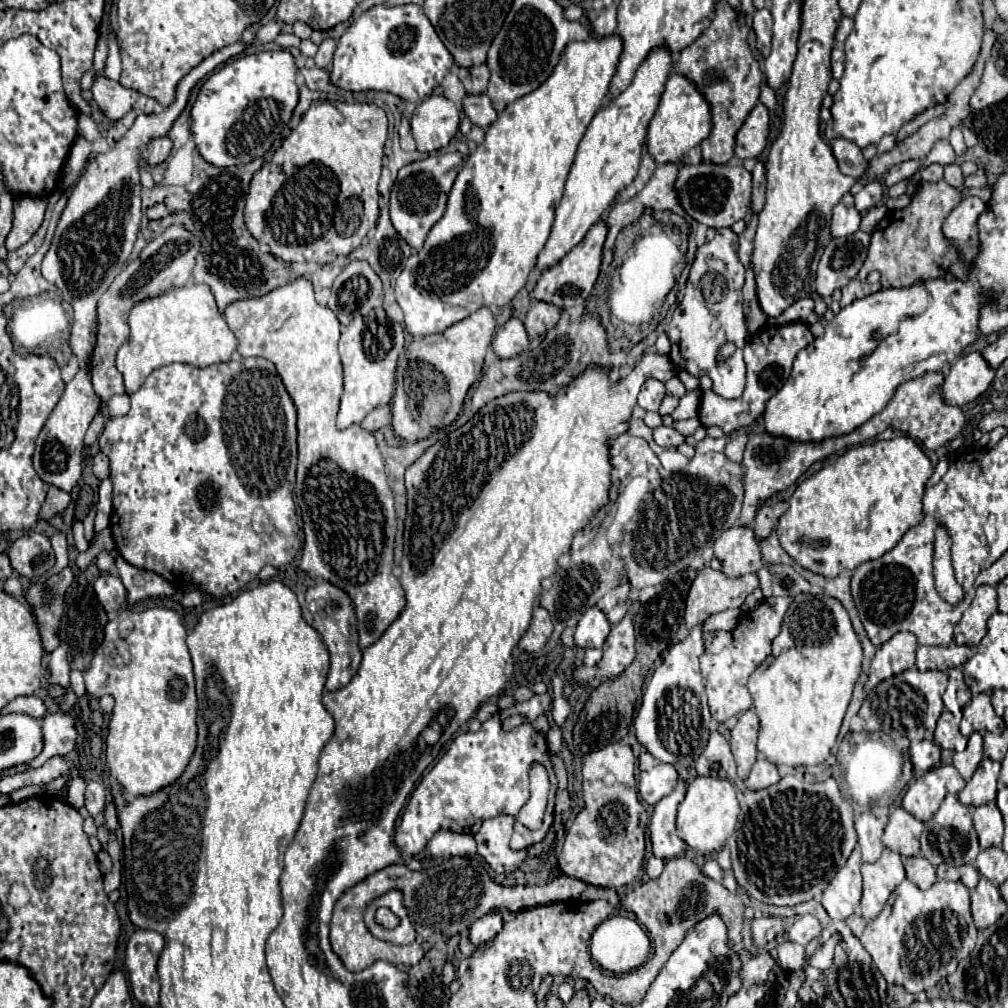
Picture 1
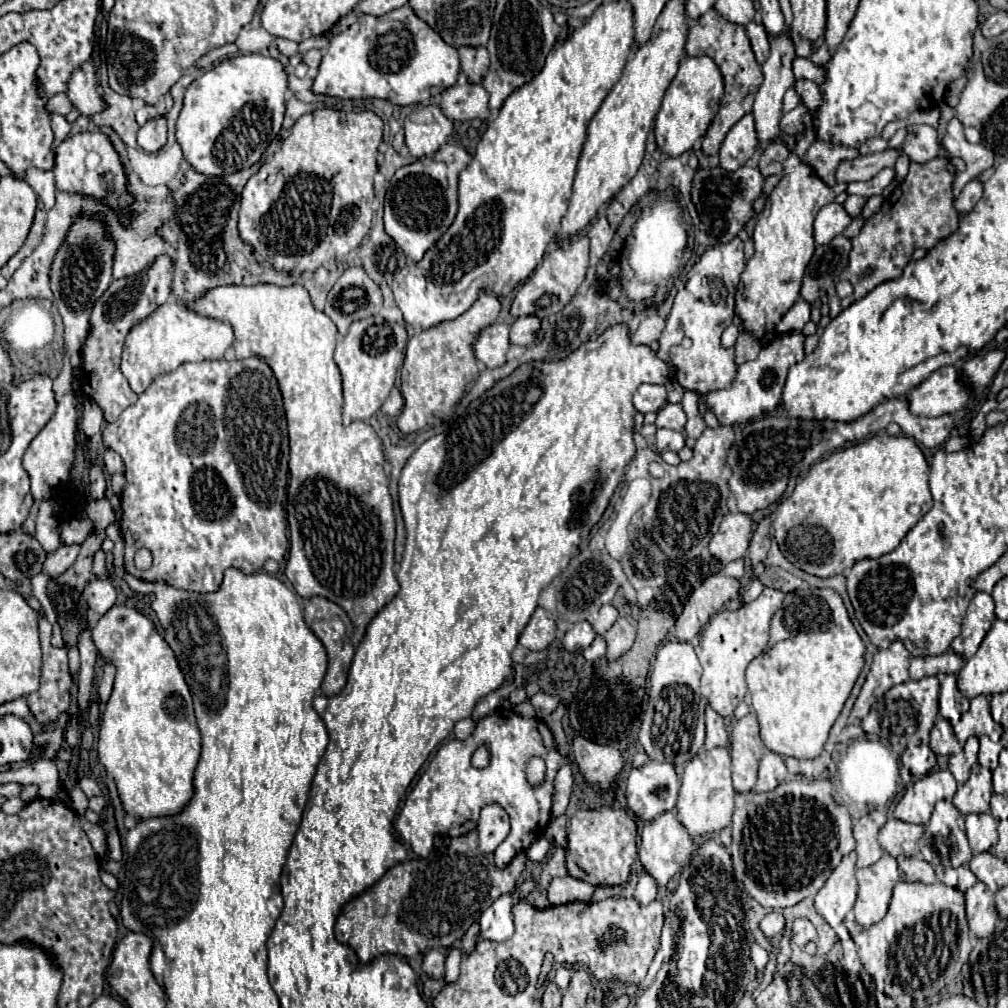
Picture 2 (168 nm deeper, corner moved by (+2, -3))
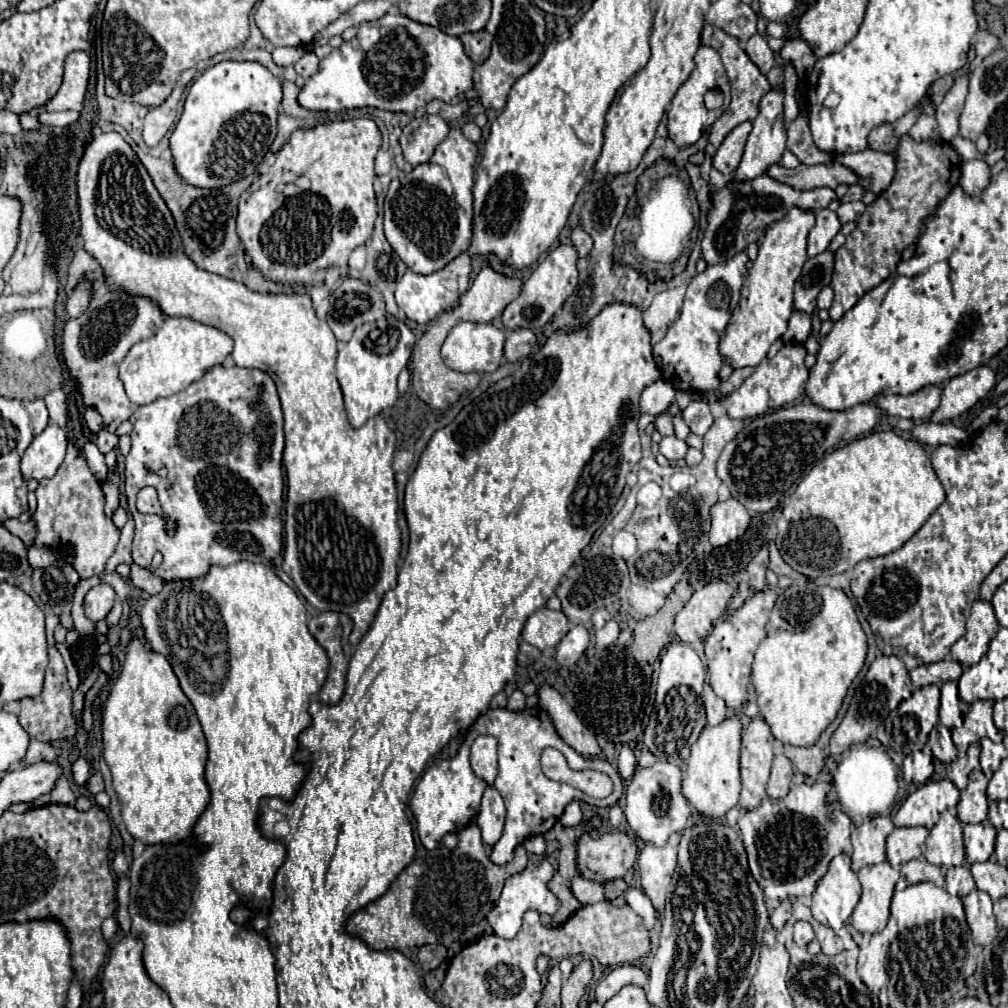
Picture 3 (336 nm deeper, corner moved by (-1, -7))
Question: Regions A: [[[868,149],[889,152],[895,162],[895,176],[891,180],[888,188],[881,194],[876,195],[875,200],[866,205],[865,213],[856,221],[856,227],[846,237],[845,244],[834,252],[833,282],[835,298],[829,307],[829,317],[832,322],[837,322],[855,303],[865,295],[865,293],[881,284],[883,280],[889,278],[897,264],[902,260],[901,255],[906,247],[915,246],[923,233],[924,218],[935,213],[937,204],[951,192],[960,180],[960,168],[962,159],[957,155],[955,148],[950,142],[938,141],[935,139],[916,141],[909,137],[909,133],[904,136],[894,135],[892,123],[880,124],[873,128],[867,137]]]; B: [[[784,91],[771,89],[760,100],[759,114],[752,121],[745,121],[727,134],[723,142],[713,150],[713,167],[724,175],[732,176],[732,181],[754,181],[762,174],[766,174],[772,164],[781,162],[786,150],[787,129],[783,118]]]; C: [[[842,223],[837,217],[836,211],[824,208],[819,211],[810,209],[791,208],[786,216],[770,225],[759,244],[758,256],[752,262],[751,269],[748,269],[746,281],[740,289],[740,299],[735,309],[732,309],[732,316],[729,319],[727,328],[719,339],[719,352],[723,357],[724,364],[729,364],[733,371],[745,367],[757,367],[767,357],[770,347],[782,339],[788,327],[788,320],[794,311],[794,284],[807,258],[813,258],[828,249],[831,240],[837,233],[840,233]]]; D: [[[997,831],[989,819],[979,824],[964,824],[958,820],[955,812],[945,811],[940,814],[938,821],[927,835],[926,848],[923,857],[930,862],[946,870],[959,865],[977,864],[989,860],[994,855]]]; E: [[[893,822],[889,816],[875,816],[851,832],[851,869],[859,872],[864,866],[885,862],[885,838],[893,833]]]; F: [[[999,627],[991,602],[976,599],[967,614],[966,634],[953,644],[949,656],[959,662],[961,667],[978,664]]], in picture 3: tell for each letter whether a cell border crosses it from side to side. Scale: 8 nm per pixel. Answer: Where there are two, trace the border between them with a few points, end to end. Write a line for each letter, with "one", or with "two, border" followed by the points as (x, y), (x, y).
A: one
B: two, border (752, 121), (743, 148), (733, 175)
C: two, border (814, 211), (815, 220), (806, 238), (807, 257)
D: two, border (962, 825), (961, 833), (966, 863)
E: one
F: one

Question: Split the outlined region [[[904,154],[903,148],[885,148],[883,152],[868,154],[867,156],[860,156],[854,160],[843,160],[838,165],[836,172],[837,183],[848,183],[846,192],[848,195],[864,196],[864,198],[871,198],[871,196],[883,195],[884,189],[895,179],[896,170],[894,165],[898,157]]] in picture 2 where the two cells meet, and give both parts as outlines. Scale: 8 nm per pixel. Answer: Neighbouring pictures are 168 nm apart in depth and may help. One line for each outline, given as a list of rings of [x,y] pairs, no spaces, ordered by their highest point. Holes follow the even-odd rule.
[[[885,148],[883,152],[860,156],[854,160],[843,160],[836,172],[837,183],[866,182],[872,180],[884,168],[893,168],[903,148]]]
[[[884,168],[872,180],[866,182],[852,182],[848,183],[846,192],[848,195],[864,196],[864,198],[871,198],[871,196],[883,195],[884,189],[895,179],[895,168]]]

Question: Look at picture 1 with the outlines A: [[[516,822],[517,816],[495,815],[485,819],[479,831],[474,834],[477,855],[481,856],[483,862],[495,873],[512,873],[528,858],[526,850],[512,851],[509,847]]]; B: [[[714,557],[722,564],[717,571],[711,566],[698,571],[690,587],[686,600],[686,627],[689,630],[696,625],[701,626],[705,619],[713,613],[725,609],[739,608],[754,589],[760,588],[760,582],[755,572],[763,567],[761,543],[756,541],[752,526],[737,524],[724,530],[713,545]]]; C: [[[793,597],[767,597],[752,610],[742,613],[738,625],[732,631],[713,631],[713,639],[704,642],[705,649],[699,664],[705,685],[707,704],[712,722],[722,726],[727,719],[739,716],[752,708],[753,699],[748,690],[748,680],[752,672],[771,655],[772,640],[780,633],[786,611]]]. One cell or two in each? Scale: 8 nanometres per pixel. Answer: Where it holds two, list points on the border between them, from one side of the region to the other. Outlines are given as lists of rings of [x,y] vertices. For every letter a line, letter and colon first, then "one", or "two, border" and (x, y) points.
A: one
B: two, border (719, 569), (734, 577), (747, 572), (754, 573)
C: one

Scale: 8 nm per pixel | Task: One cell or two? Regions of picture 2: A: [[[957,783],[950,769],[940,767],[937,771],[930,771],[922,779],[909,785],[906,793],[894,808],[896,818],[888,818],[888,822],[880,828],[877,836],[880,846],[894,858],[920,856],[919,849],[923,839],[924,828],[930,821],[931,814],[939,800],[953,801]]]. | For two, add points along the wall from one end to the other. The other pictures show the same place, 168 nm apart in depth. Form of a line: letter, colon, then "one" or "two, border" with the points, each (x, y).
A: two, border (896, 818), (909, 822), (922, 825)

